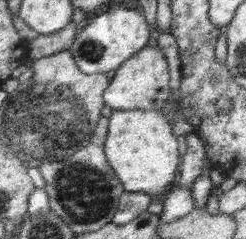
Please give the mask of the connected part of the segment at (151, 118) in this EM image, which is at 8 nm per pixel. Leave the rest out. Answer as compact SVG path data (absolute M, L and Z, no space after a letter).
M112 110L110 117L109 141L104 141L104 153L109 153L109 165L123 182L124 190L160 198L177 175L179 167L177 139L171 131L171 125L167 123L167 118L158 110Z

